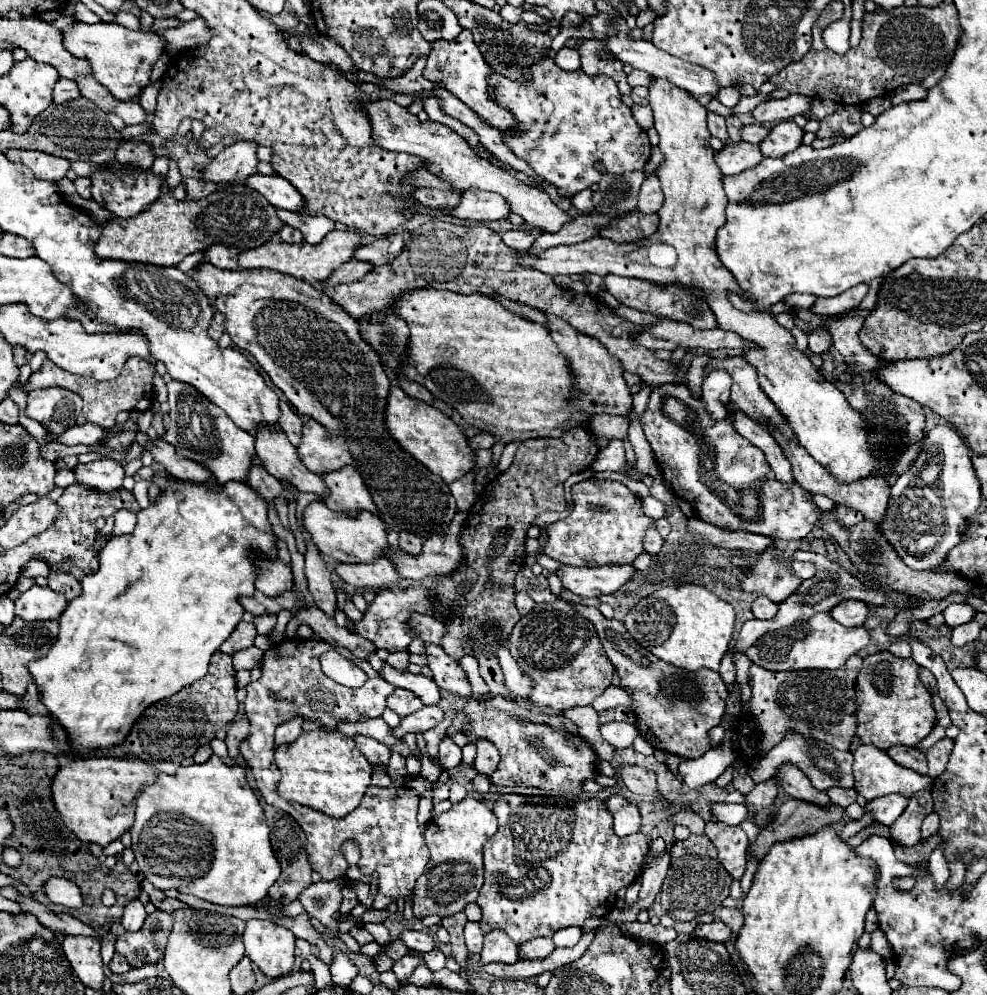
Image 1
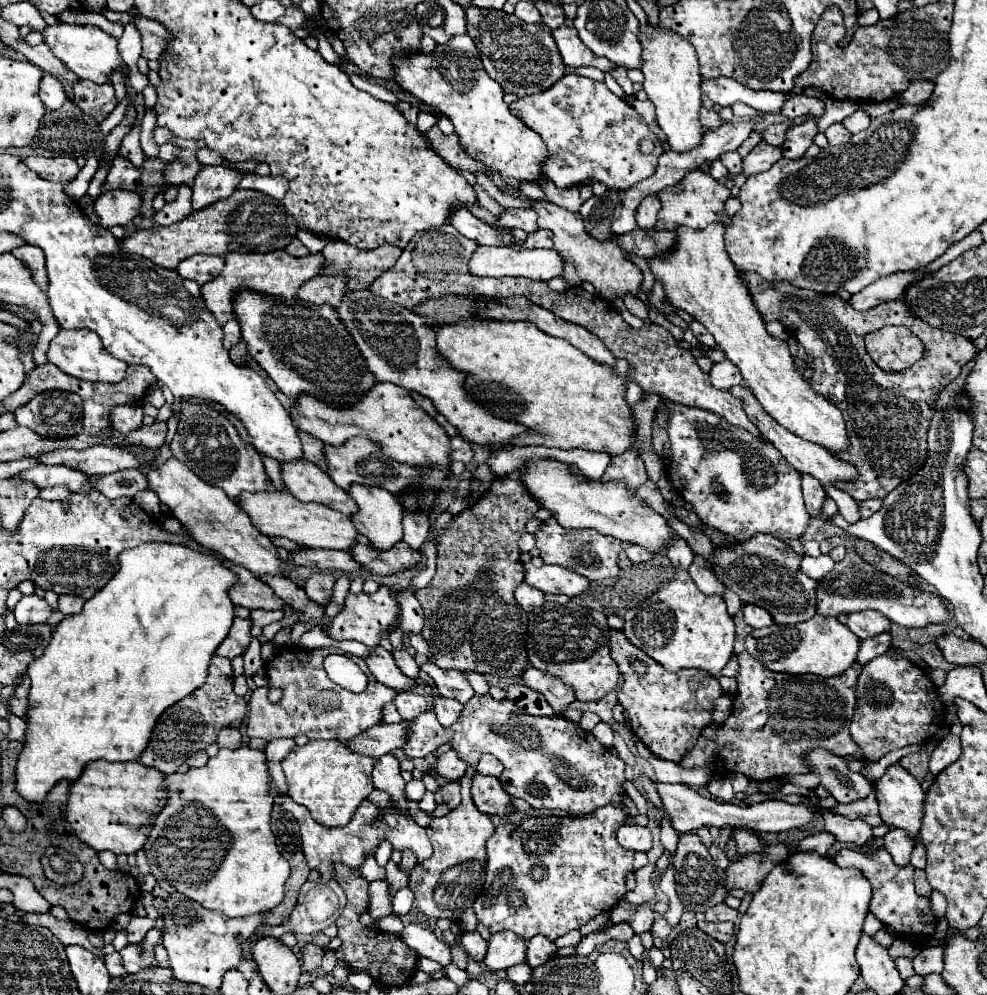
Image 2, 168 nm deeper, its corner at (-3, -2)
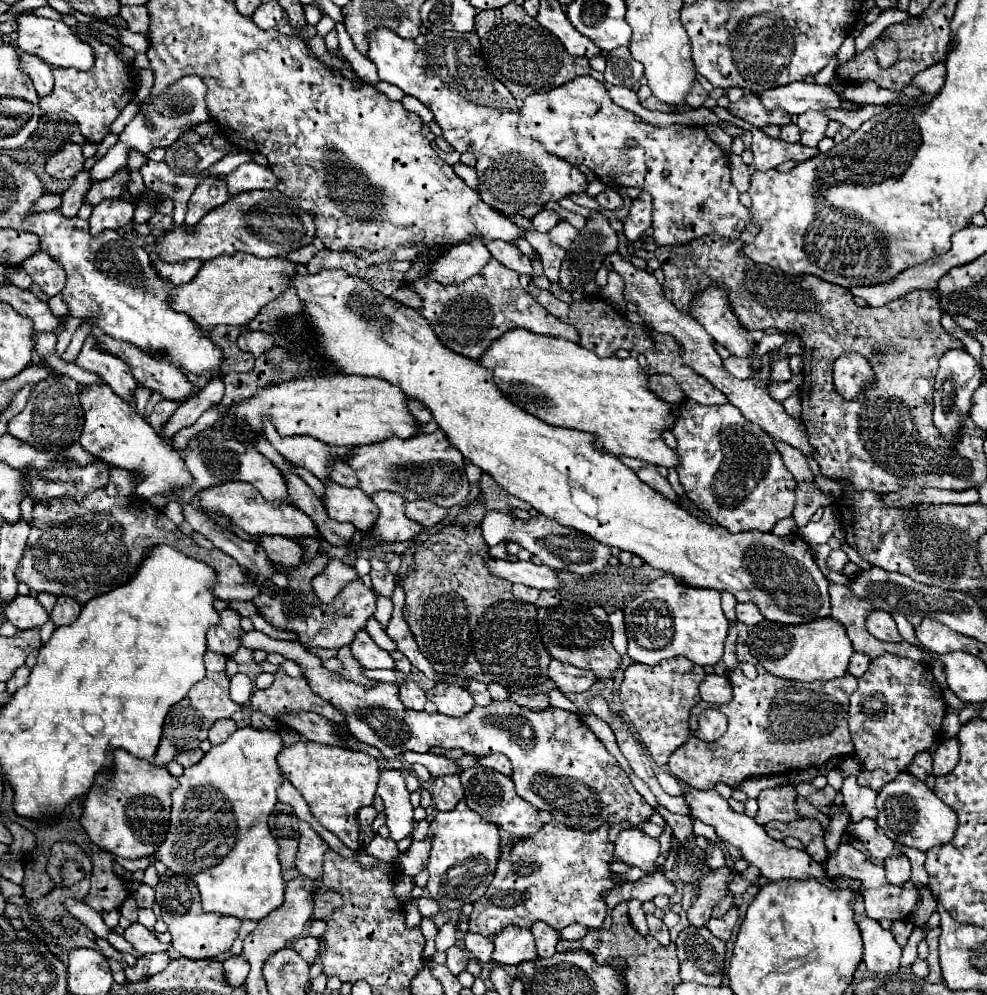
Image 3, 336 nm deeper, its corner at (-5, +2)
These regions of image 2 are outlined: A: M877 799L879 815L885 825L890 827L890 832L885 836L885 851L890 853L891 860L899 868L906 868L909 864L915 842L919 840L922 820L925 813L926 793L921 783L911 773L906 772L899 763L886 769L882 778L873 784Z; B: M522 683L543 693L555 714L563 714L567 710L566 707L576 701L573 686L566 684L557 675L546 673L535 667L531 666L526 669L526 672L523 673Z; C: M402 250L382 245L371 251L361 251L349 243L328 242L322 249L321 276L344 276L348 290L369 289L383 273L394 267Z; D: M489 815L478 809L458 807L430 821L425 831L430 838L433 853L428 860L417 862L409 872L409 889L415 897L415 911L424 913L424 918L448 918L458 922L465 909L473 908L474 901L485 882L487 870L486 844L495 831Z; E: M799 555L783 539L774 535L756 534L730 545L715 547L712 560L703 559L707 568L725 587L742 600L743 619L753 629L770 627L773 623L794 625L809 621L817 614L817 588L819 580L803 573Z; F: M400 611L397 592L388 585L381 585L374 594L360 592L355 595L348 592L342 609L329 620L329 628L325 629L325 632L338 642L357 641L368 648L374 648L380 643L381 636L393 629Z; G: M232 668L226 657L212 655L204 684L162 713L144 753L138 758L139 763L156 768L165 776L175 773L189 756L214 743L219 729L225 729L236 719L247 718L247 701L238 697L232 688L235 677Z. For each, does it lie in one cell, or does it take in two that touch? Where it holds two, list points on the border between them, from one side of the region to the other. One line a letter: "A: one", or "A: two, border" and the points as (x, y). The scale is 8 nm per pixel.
A: two, border (890, 828), (900, 828), (914, 842)
B: one
C: one
D: one
E: two, border (743, 604), (753, 603), (761, 606), (774, 622)
F: one
G: one

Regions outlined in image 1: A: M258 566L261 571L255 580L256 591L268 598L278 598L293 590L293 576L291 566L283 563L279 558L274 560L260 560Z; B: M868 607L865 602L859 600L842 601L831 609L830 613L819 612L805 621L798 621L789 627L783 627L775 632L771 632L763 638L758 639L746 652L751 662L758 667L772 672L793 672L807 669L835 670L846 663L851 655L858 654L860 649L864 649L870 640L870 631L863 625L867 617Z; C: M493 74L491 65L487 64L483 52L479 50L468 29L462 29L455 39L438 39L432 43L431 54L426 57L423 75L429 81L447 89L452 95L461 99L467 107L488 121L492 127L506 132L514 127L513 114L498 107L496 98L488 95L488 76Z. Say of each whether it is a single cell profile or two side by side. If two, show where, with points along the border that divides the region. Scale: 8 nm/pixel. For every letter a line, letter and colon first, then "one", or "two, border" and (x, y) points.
A: one
B: two, border (829, 614), (847, 626), (862, 625)
C: one

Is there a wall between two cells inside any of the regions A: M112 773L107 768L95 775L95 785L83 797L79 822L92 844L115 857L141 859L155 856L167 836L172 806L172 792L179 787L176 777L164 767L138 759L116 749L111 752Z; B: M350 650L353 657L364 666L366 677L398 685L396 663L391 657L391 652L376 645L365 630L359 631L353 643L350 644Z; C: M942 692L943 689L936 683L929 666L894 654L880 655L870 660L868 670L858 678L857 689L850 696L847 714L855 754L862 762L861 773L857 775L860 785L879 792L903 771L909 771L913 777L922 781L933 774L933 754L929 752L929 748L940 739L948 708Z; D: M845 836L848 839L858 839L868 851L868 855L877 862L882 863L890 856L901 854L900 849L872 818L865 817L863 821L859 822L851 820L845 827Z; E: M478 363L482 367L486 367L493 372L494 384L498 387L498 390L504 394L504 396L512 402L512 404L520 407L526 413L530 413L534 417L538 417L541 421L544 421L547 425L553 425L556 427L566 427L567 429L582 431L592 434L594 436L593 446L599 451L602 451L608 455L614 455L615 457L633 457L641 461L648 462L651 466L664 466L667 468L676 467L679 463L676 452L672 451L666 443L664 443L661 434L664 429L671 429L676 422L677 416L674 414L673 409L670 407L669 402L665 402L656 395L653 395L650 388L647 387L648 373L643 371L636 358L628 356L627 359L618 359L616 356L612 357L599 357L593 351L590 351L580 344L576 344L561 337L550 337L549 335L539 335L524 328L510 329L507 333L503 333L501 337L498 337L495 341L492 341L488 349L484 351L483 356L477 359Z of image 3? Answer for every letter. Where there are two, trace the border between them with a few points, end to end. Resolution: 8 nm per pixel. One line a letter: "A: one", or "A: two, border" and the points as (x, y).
A: one
B: two, border (364, 670), (380, 669), (395, 670)
C: two, border (928, 750), (925, 749), (918, 752), (911, 759), (906, 767), (907, 769)
D: one
E: one

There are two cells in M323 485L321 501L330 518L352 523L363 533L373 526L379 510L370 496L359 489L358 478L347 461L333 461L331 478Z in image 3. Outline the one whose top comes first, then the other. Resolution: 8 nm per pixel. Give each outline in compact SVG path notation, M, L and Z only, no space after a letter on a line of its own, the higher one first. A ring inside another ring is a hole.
M337 460L331 464L331 480L343 487L359 488L358 478L347 461Z
M331 479L324 481L323 485L321 501L330 518L352 523L363 533L373 526L379 510L370 496L359 488L343 487Z

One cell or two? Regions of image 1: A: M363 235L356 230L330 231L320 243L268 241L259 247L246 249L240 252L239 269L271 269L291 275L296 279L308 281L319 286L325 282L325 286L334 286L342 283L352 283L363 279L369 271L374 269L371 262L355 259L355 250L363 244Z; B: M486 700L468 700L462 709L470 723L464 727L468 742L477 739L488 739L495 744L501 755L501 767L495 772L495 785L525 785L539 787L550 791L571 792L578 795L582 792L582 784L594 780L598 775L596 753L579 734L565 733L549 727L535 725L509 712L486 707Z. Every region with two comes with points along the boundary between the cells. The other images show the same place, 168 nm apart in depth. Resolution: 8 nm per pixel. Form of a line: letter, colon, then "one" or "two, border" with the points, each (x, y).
A: two, border (353, 258), (341, 264), (325, 281)
B: one

